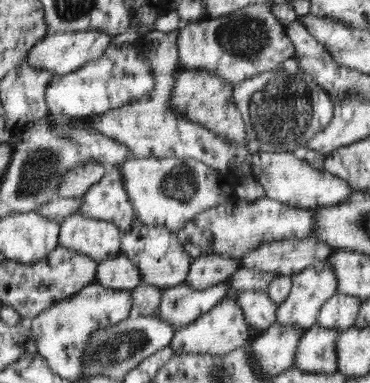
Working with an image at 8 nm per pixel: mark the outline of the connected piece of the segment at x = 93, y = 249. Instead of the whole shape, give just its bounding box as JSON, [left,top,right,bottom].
[58,213,122,264]

